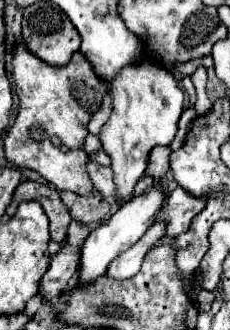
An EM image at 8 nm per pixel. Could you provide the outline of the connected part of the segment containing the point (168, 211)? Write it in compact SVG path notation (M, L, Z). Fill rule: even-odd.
M180 186L164 200L162 208L158 210L154 222L166 222L166 236L176 238L178 234L190 228L192 218L204 208L204 200L196 200L188 196Z

